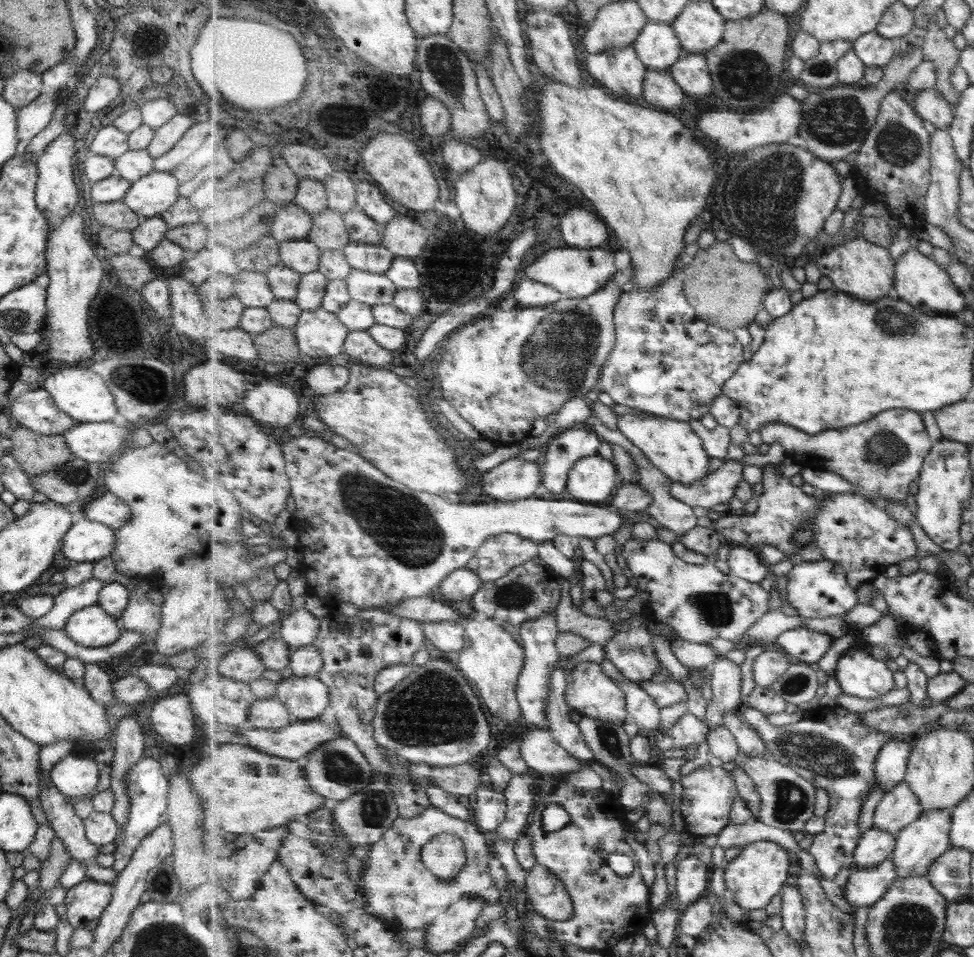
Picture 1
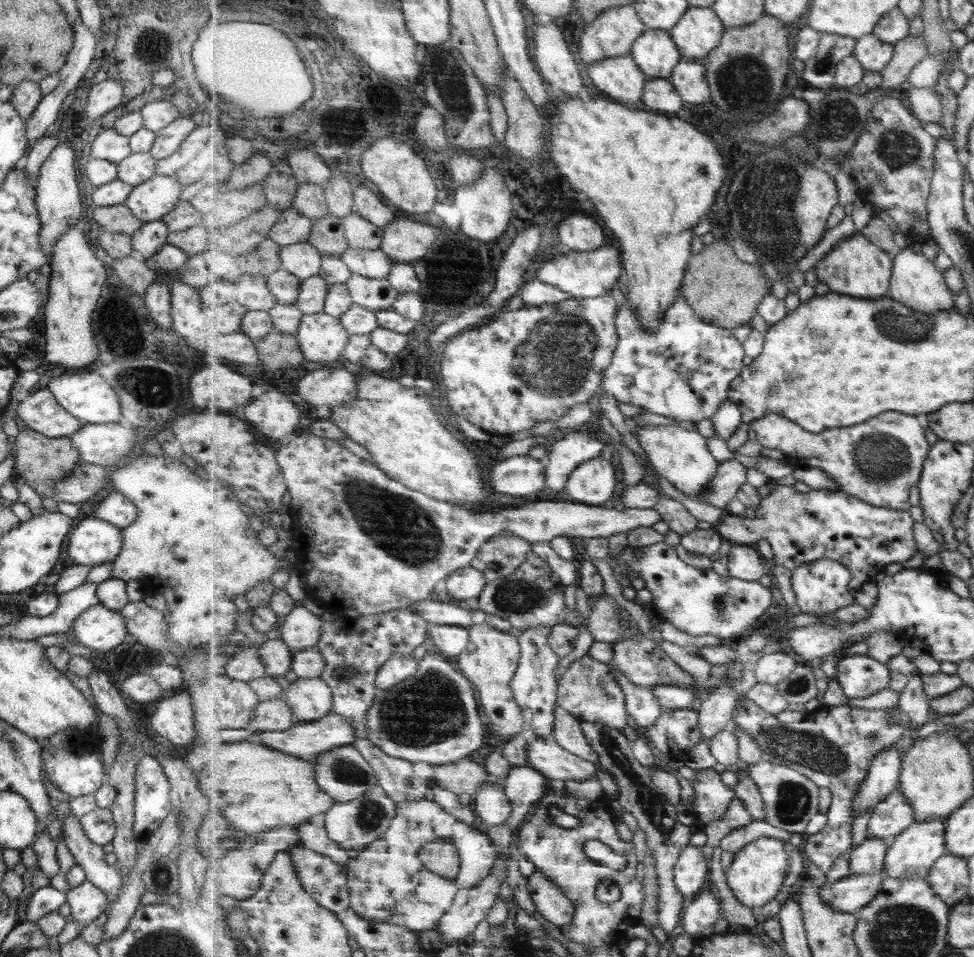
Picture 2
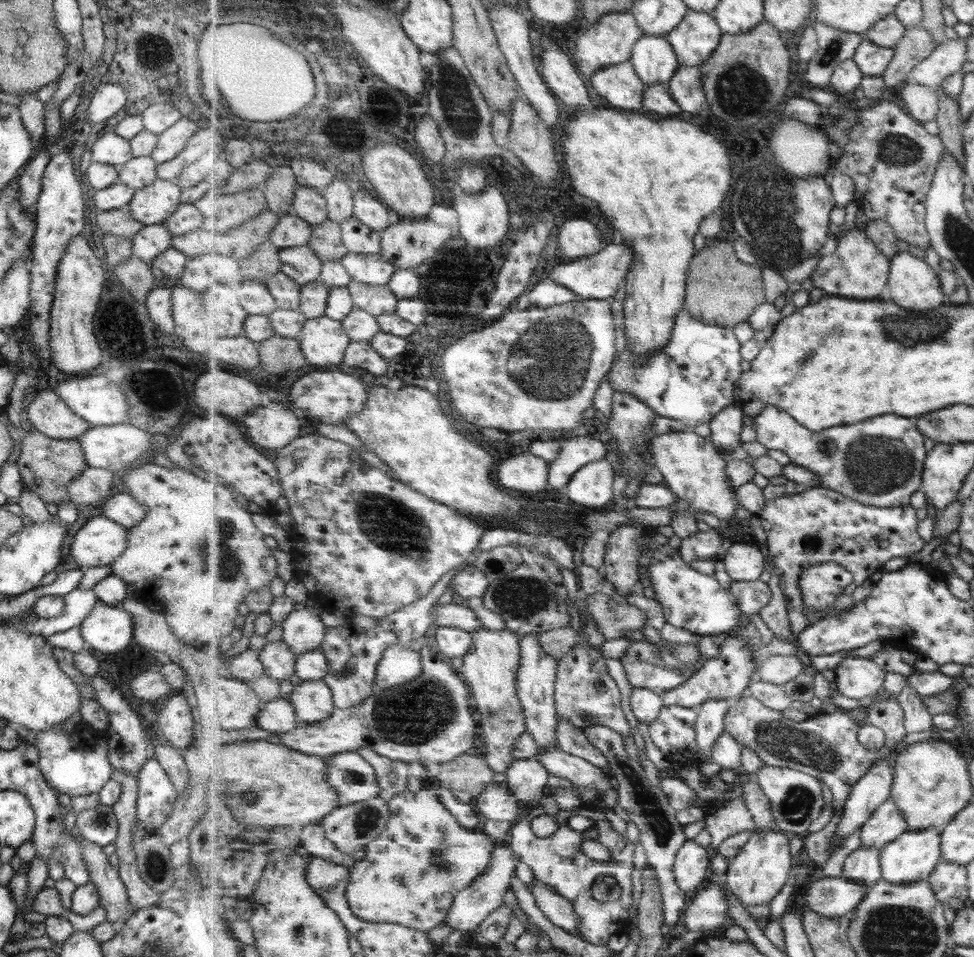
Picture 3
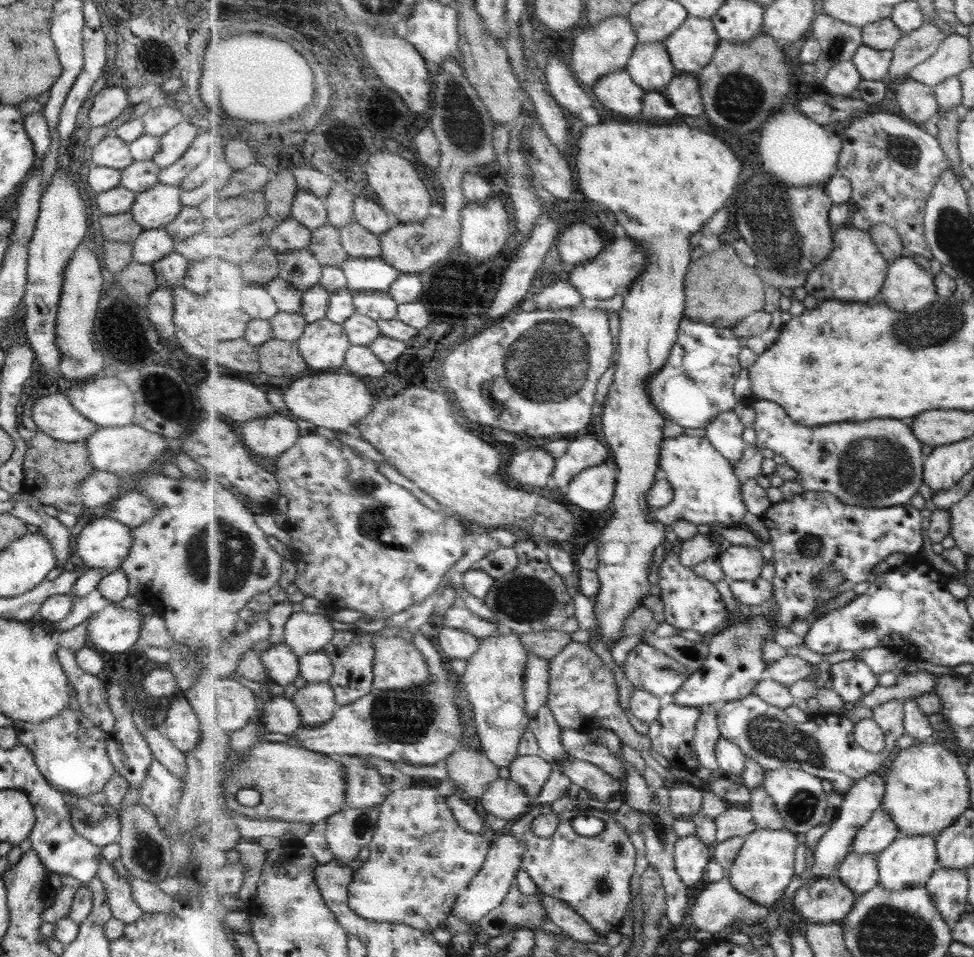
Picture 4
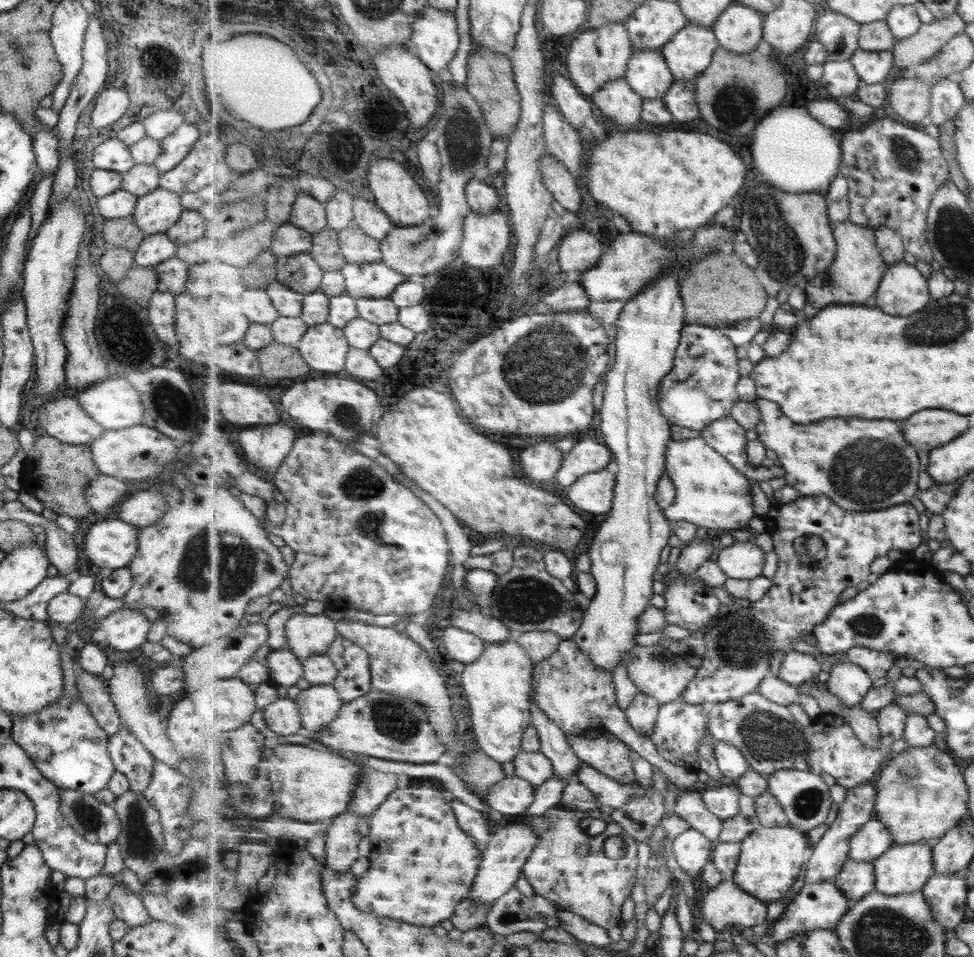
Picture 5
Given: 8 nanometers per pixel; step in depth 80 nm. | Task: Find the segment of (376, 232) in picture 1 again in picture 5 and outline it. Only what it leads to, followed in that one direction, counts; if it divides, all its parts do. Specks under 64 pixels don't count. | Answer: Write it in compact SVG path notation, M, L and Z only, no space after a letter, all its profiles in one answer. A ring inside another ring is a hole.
M353 224L339 231L340 247L351 264L373 264L382 261L380 241L369 236L359 225Z

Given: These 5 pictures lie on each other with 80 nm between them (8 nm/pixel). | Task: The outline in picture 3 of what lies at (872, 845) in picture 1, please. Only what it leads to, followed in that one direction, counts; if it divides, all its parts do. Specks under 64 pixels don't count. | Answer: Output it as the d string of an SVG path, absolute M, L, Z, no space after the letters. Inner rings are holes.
M859 846L846 857L843 876L869 888L875 886L883 879L881 851L877 847Z

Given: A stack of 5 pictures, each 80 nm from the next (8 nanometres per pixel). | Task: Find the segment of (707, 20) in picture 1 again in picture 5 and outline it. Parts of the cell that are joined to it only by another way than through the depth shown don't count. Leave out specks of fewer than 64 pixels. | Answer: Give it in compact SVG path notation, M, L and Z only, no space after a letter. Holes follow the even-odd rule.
M687 24L661 52L676 80L694 81L709 68L720 48L715 31L707 26Z

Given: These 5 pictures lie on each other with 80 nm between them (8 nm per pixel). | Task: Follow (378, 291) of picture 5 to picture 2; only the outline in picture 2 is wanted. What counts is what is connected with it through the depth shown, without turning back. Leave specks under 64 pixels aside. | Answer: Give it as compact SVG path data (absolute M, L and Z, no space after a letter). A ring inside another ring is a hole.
M349 247L340 257L352 273L374 279L387 279L394 265L381 248L369 250Z

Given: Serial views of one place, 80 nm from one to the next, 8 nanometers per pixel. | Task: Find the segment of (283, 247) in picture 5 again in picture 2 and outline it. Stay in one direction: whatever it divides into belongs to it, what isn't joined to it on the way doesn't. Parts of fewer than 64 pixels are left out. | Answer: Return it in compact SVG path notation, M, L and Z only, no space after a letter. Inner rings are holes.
M294 207L280 213L279 220L271 229L269 238L281 246L304 243L310 240L314 220L301 214Z

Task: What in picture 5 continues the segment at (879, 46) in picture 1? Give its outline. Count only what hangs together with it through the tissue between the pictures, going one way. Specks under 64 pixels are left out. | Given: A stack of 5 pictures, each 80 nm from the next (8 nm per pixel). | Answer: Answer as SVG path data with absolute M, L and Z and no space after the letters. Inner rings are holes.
M858 49L850 61L863 81L869 84L884 84L893 70L894 54L893 51Z

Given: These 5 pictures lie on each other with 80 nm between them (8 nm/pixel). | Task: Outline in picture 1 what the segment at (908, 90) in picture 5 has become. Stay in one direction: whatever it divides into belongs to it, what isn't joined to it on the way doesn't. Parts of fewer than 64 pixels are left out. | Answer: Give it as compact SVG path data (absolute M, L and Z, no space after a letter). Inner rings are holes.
M936 88L915 91L914 94L915 112L936 129L949 130L953 123L952 104Z

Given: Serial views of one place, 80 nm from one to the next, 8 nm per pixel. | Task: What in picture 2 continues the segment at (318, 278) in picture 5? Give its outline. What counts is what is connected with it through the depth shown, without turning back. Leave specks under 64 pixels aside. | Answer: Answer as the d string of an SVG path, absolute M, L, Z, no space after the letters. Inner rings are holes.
M310 241L282 246L280 250L282 268L292 272L301 282L320 274L322 255Z

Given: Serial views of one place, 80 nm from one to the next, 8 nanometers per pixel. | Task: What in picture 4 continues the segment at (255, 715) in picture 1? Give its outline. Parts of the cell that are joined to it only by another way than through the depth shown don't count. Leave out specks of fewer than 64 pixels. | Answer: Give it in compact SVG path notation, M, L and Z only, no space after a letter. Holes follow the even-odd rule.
M274 697L264 704L261 721L268 732L295 734L303 727L300 712L295 703L285 697Z

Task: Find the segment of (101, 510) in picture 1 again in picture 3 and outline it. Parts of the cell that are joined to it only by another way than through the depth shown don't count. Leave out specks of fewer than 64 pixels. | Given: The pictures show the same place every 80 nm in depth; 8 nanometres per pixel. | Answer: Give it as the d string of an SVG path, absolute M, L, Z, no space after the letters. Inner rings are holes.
M128 493L115 494L113 498L109 498L103 504L103 516L109 521L124 527L126 530L137 526L143 520L144 512L147 512L147 507L141 505L131 497Z

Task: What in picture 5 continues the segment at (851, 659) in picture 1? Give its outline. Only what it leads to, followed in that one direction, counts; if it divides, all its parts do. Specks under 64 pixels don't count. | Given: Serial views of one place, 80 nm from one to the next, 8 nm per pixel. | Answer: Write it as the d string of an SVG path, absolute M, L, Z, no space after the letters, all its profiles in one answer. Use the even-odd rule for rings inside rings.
M849 660L832 664L828 689L848 707L860 705L873 686L870 674Z

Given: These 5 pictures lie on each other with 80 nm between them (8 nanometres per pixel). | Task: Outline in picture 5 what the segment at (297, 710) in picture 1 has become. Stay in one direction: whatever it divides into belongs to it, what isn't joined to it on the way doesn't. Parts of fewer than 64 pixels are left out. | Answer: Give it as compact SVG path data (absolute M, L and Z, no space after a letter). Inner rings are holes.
M311 685L297 695L306 733L321 732L338 717L345 702L333 685Z

